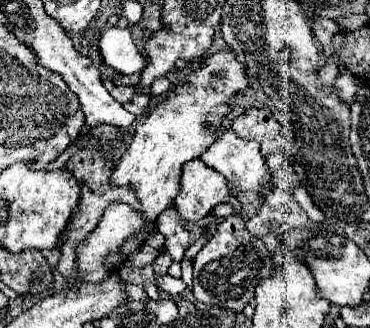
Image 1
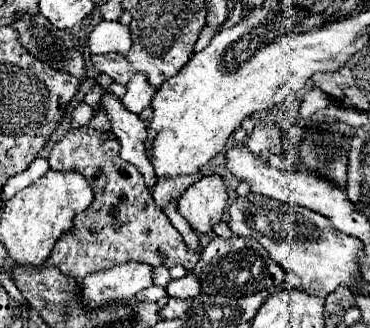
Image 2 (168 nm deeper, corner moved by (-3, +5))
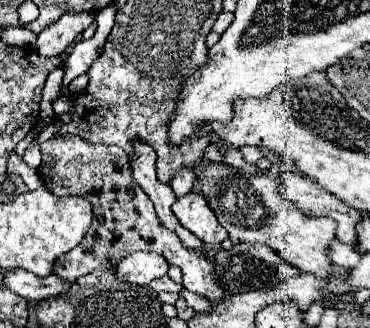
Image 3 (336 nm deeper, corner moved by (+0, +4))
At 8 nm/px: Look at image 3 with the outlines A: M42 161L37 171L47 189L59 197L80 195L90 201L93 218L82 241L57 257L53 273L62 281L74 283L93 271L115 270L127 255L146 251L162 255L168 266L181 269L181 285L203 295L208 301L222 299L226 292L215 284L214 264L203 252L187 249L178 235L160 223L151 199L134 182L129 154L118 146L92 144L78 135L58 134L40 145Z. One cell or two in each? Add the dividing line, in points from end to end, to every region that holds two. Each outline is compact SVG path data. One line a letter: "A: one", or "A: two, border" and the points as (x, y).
A: one

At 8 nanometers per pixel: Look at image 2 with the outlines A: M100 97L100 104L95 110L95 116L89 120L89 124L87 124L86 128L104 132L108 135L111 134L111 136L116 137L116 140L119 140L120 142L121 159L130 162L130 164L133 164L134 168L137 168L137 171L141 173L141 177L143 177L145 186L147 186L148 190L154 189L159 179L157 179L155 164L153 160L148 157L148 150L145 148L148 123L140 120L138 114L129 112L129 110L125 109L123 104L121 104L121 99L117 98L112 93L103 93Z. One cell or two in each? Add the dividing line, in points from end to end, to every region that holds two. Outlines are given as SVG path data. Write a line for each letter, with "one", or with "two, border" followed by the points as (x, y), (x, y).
A: two, border (97, 108), (101, 108), (109, 119), (111, 133)

